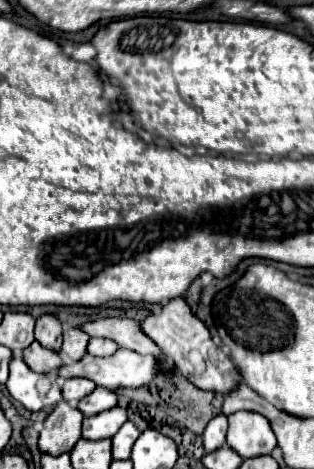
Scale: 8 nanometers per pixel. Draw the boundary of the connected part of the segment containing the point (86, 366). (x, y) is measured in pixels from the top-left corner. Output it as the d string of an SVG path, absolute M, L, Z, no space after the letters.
M118 348L112 356L106 356L106 358L98 358L98 356L86 354L76 364L68 362L68 364L58 368L60 380L66 380L66 378L88 378L96 386L102 386L102 388L108 388L108 390L116 390L116 388L122 388L122 386L128 386L128 388L146 386L146 384L150 384L154 380L156 374L158 374L158 368L156 368L154 356L142 356L142 354L126 350L126 348Z

